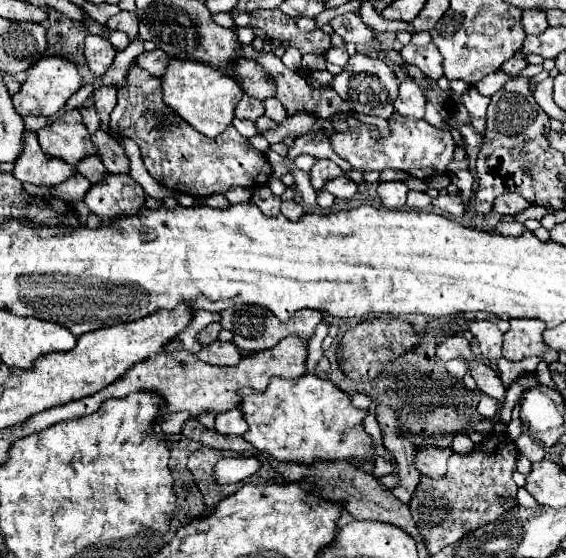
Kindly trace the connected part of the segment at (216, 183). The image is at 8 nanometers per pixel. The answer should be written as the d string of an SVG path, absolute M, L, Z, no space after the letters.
M137 66L129 68L127 86L117 92L117 106L111 112L111 128L133 138L141 148L149 174L159 184L179 194L189 192L195 198L205 198L211 194L225 194L231 186L259 188L271 178L267 156L253 150L235 130L235 126L229 126L223 134L219 134L219 138L213 140L195 134L195 130L191 130L183 118L167 110L165 102L161 100L159 78L137 70Z

